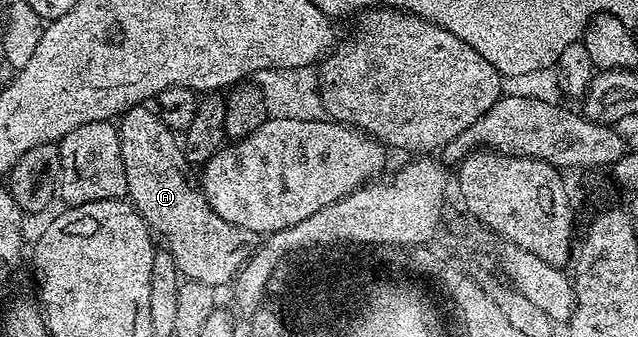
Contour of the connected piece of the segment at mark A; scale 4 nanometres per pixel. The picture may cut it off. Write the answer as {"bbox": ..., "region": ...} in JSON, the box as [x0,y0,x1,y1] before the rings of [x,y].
{"bbox":[117,106,260,287],"region":[[[148,106],[129,108],[117,123],[119,142],[121,143],[121,159],[125,166],[128,198],[135,209],[146,219],[154,234],[162,235],[166,250],[174,257],[180,274],[188,280],[209,283],[216,287],[228,286],[246,264],[250,256],[259,246],[260,236],[253,231],[245,231],[225,221],[211,208],[202,190],[191,181],[191,166],[187,161],[186,150],[177,141],[178,136],[170,130],[159,115]]]}

